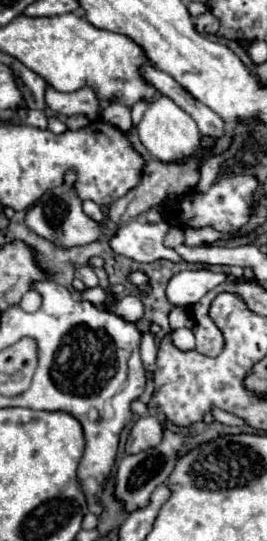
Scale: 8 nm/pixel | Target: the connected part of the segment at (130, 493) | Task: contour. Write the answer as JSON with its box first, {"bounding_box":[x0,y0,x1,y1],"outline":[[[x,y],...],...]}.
{"bounding_box":[115,431,187,513],"outline":[[[165,431],[165,437],[157,447],[153,447],[149,451],[143,451],[143,453],[137,453],[137,455],[127,455],[127,457],[121,459],[121,463],[117,467],[115,499],[119,499],[123,503],[127,513],[143,509],[143,507],[149,505],[149,499],[151,499],[151,493],[155,491],[155,487],[165,483],[167,477],[171,475],[173,465],[179,459],[179,451],[185,445],[185,441],[187,441],[187,437],[183,433]]]}

